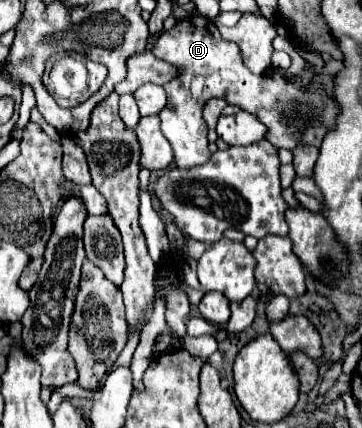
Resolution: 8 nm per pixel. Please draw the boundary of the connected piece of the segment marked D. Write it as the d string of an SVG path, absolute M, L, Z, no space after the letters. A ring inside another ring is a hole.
M189 16L179 20L169 32L163 32L153 42L151 52L181 70L179 78L165 84L167 108L159 114L163 136L169 140L179 168L201 166L211 158L202 110L203 104L215 96L255 114L267 126L265 138L275 148L293 150L297 144L313 144L321 148L323 136L335 126L339 106L329 92L309 92L301 86L299 76L285 76L281 68L267 68L261 76L249 72L243 64L239 46L223 40L209 18Z

